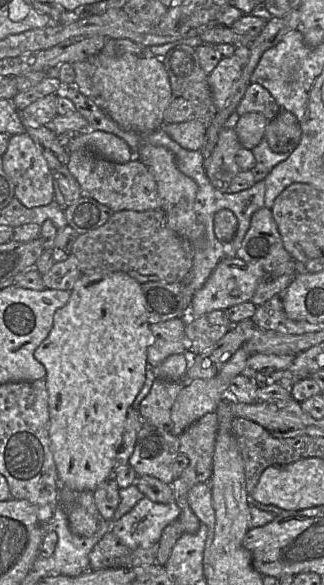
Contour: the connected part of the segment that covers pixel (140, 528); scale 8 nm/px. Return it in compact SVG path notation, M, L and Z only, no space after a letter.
M144 496L128 513L111 522L111 531L130 550L157 544L164 528L180 516L176 502L162 504Z

